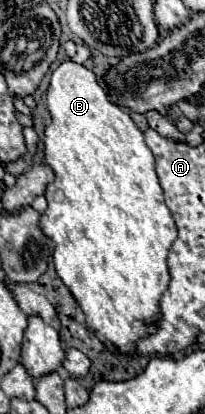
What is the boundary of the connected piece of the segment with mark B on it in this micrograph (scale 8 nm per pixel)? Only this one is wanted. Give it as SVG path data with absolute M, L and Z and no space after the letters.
M63 60L53 72L51 72L51 80L49 80L49 88L47 88L47 108L49 108L49 114L51 114L51 124L47 124L45 128L45 140L43 140L43 160L45 164L55 172L55 180L51 184L47 184L45 188L45 198L47 198L47 210L41 214L41 220L39 220L39 226L41 230L45 232L45 236L53 242L53 264L55 264L55 270L59 274L59 278L63 280L63 284L71 290L71 294L75 296L77 304L81 306L81 310L85 312L85 322L87 322L87 328L95 332L95 336L103 342L103 340L109 340L113 342L121 352L125 354L131 354L135 350L135 342L153 332L155 326L147 326L145 322L147 320L153 320L159 316L159 300L161 300L161 294L167 290L167 284L169 284L169 270L167 270L167 254L169 254L169 248L173 244L173 240L177 238L177 228L175 228L175 220L173 220L173 214L169 212L169 208L165 206L165 200L163 200L163 190L161 190L161 184L159 184L159 178L157 178L157 172L155 172L155 160L153 160L153 154L151 150L147 148L145 140L143 140L143 132L135 126L133 118L123 110L119 108L117 104L111 104L105 88L99 84L97 76L93 70L89 70L87 66L83 64L77 64L73 60Z

